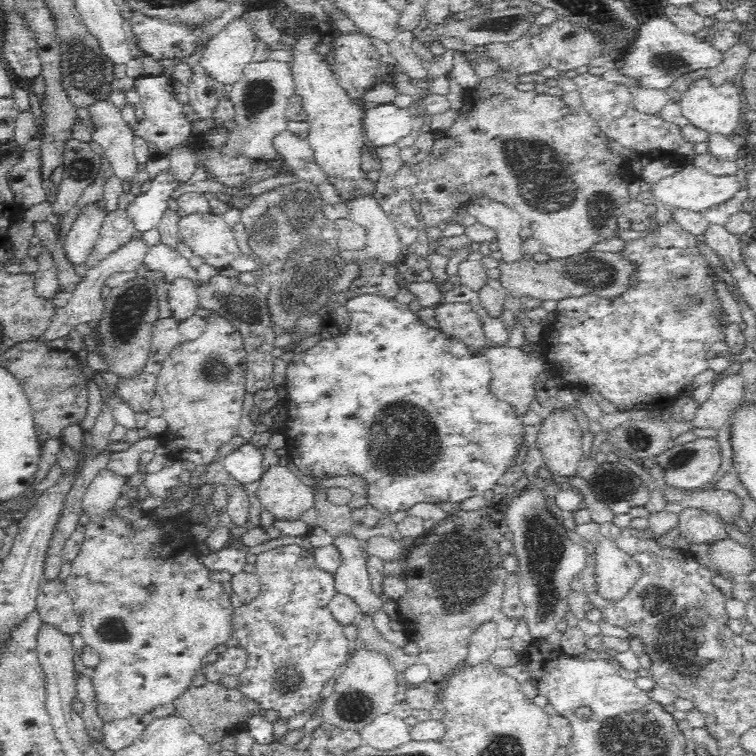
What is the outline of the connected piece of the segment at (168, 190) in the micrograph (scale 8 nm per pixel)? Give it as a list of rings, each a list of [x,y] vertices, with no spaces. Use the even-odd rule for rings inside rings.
[[[166,169],[158,174],[155,178],[151,179],[151,186],[148,191],[136,196],[126,209],[128,219],[134,223],[134,229],[140,232],[148,232],[152,228],[156,228],[157,224],[161,221],[164,211],[169,208],[168,202],[172,199],[171,195],[175,188],[178,188],[180,183],[175,180],[173,173]]]

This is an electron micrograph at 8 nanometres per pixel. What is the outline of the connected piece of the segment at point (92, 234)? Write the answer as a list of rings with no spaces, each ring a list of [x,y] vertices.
[[[90,203],[81,210],[68,234],[61,241],[67,260],[78,271],[88,262],[88,256],[92,254],[104,216],[106,212],[100,211],[94,203]]]

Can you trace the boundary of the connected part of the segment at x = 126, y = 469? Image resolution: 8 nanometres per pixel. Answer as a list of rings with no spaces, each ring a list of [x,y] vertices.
[[[148,436],[130,445],[124,452],[113,452],[110,456],[107,469],[124,478],[132,477],[137,474],[142,467],[140,456],[147,451],[154,451],[161,447],[161,438]]]

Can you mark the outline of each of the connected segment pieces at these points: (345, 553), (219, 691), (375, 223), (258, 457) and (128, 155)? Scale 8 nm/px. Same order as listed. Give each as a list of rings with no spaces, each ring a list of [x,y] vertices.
[[[352,532],[334,537],[332,545],[340,551],[341,565],[333,574],[335,591],[349,595],[354,599],[362,613],[371,616],[383,610],[383,601],[373,593],[366,570],[366,554],[361,548],[360,540]]]
[[[207,681],[205,684],[196,687],[190,686],[173,700],[175,715],[180,716],[191,725],[191,728],[206,742],[216,743],[227,735],[233,735],[238,730],[243,730],[243,723],[248,718],[248,712],[261,712],[258,703],[246,699],[238,689],[226,689],[218,682]]]
[[[361,196],[361,198],[356,198],[352,202],[348,202],[347,210],[348,218],[366,229],[367,240],[366,247],[363,250],[340,251],[339,256],[341,257],[341,261],[343,263],[354,262],[354,264],[358,264],[359,270],[368,261],[384,262],[388,263],[388,265],[394,265],[398,261],[398,256],[400,256],[404,245],[400,241],[393,221],[382,210],[374,196]]]
[[[247,443],[228,454],[223,459],[223,466],[232,478],[245,485],[260,480],[264,473],[262,461],[263,450],[256,448],[251,443]]]
[[[110,100],[97,101],[86,108],[90,116],[91,140],[102,146],[104,156],[110,161],[113,174],[130,180],[136,174],[139,162],[135,157],[132,128],[122,119],[121,108]]]

